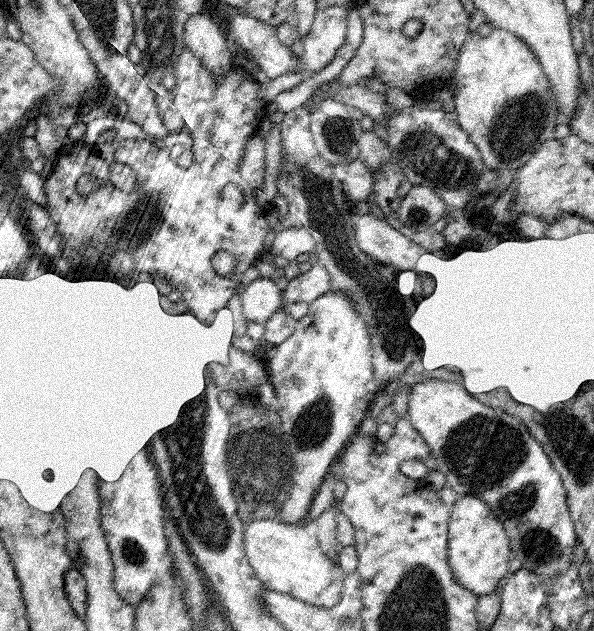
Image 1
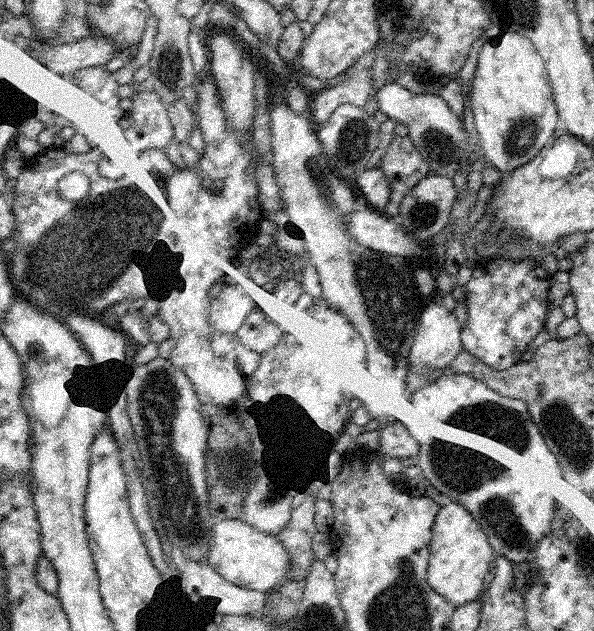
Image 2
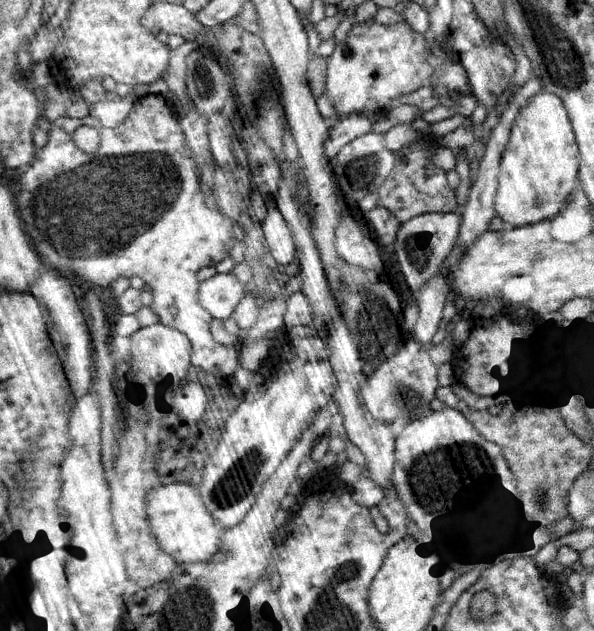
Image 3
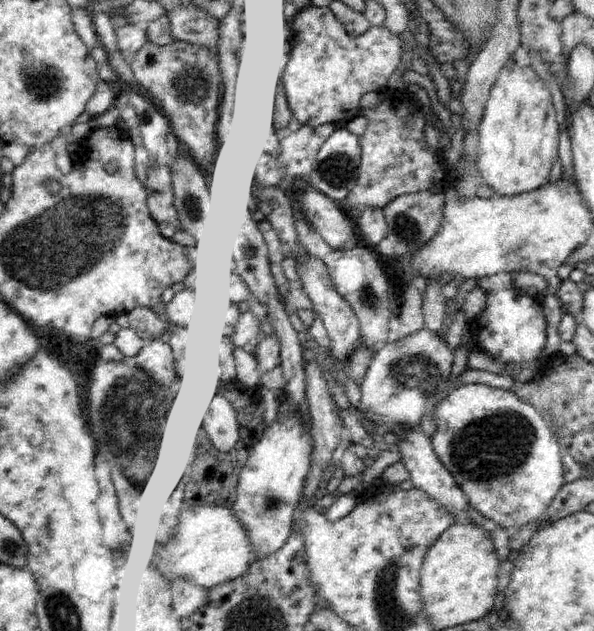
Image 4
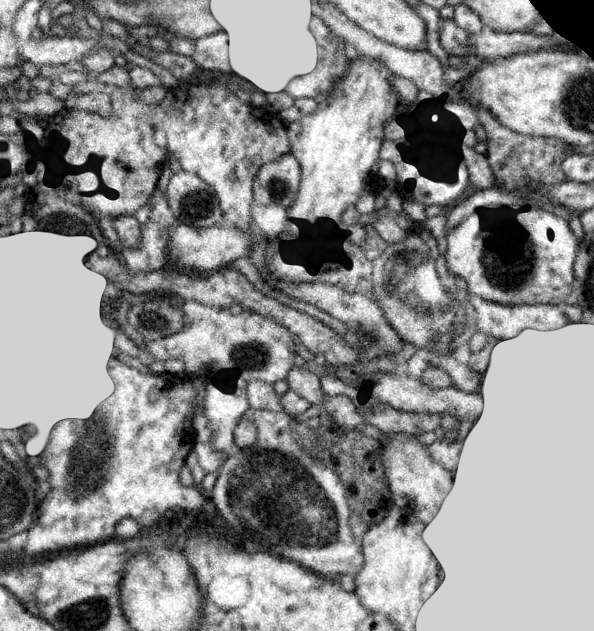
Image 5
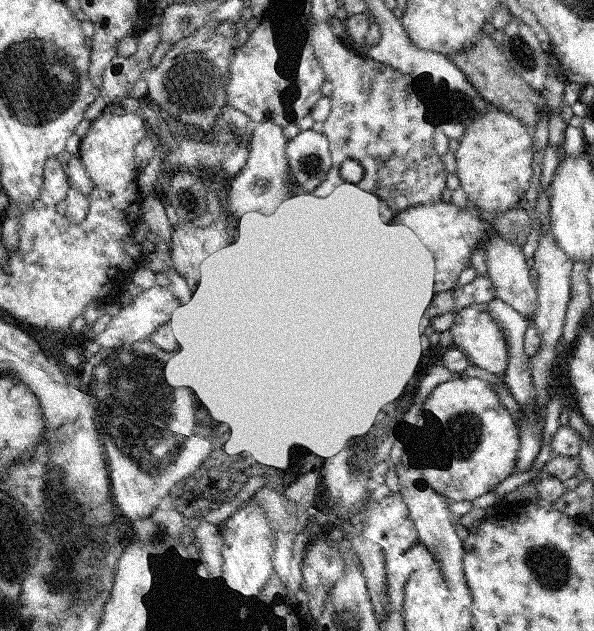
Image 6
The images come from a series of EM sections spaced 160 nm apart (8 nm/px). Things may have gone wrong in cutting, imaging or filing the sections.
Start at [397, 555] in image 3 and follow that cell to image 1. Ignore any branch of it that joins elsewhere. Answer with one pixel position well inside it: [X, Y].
[478, 545]

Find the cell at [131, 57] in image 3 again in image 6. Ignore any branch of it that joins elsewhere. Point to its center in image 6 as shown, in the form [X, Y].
[27, 51]

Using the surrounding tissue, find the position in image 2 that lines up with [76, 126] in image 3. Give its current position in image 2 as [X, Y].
[35, 182]

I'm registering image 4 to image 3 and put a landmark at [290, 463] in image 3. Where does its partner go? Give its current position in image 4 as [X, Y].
[325, 462]

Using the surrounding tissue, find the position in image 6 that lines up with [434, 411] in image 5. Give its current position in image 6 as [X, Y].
[299, 477]

